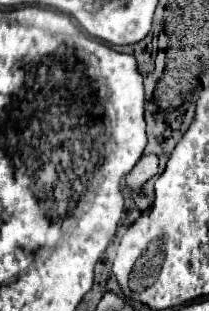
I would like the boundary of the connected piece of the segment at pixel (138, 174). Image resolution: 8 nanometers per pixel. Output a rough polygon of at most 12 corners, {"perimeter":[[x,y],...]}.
{"perimeter":[[147,154],[127,176],[131,188],[157,174],[157,154]]}

